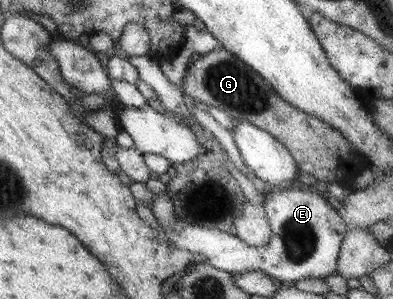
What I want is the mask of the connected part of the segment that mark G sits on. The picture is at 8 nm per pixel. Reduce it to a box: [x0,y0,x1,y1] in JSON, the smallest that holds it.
[182,46,370,186]

